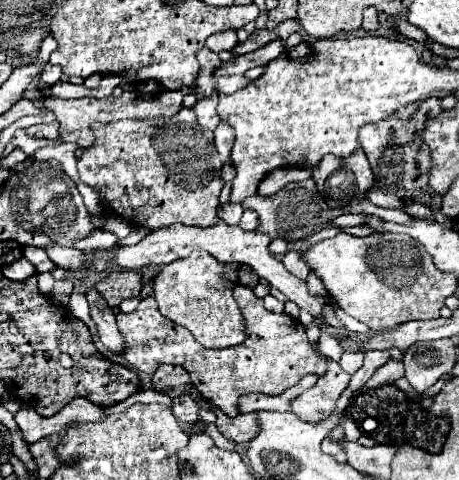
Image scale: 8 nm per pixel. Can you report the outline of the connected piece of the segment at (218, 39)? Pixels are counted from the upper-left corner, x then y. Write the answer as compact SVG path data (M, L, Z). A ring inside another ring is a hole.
M221 31L221 33L209 35L205 47L209 47L215 53L221 53L221 51L231 51L235 47L235 43L237 43L237 33L235 31Z

